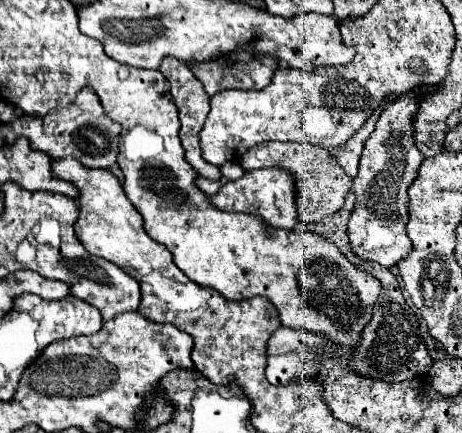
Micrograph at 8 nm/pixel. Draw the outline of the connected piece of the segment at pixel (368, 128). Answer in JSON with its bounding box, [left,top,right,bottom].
[331,117,377,177]

